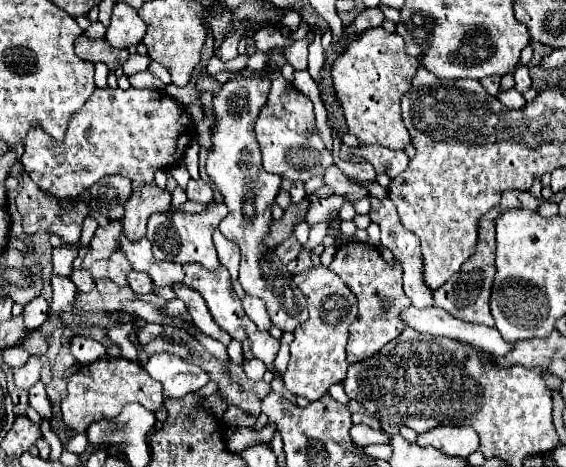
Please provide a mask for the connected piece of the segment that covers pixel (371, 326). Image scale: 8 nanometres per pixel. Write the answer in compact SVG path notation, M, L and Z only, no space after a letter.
M349 242L337 250L329 270L333 270L349 286L349 290L355 294L359 302L359 314L349 328L349 342L347 342L347 362L353 364L379 352L385 344L395 340L405 328L401 312L409 308L411 302L401 286L403 276L401 262L399 260L387 262L381 256L381 252L371 244Z

